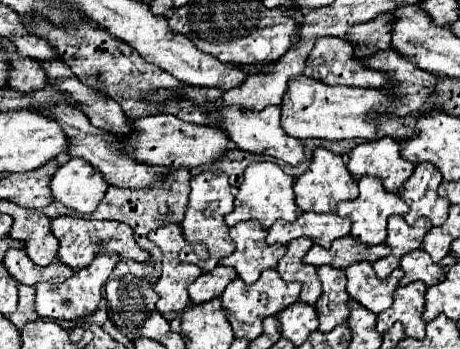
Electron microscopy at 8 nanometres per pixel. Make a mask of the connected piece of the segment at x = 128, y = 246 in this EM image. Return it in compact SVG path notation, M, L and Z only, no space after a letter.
M56 217L56 219L52 219L52 233L60 241L58 259L64 265L72 267L74 271L84 269L102 251L118 253L120 257L134 259L134 261L140 261L140 263L148 261L148 257L150 257L144 249L140 249L136 245L134 235L132 235L132 227L124 225L120 221L90 221L90 219L82 219L82 217Z

